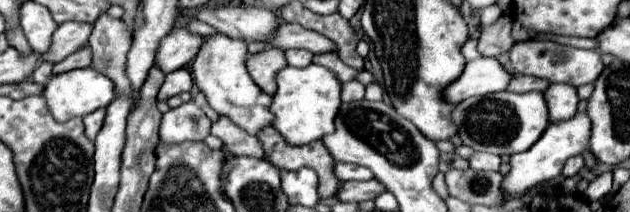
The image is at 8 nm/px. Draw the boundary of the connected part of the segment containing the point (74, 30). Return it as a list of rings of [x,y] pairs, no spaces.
[[[67,21],[59,25],[59,29],[53,35],[53,45],[51,49],[43,55],[43,61],[53,61],[59,63],[67,55],[79,51],[89,43],[93,25],[91,23],[79,23],[79,21]]]

